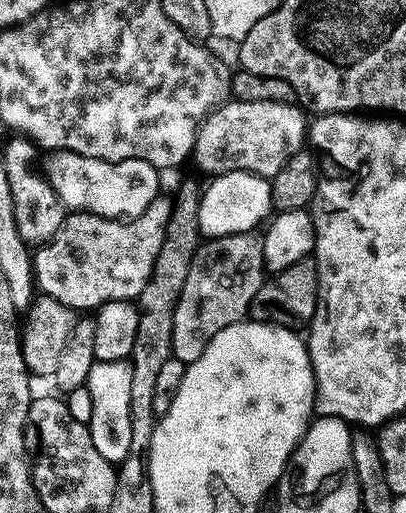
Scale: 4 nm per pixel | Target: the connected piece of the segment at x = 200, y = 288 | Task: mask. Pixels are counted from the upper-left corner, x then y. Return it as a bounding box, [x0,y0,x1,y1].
[173,230,264,363]

